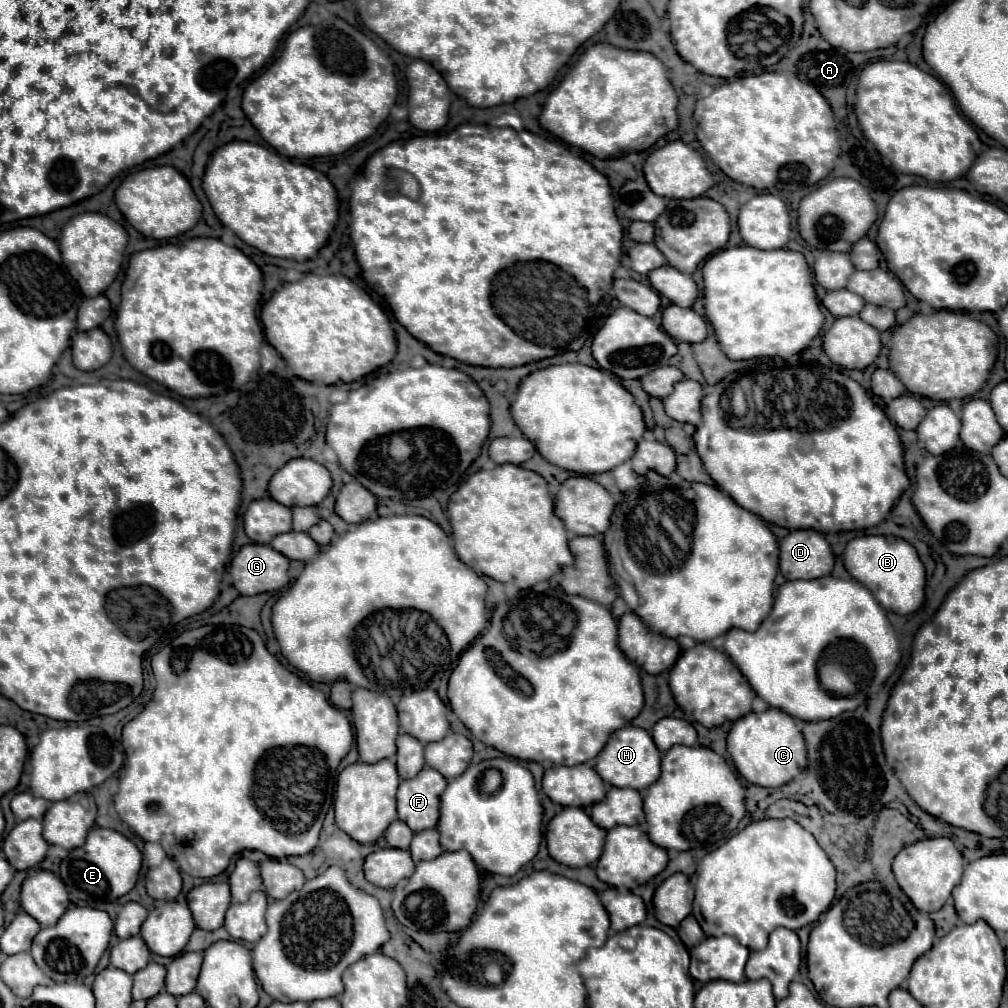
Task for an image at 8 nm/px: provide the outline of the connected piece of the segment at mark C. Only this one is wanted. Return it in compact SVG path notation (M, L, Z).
M778 709L750 713L734 721L728 733L728 753L738 773L760 787L782 787L806 767L806 745L794 719Z

